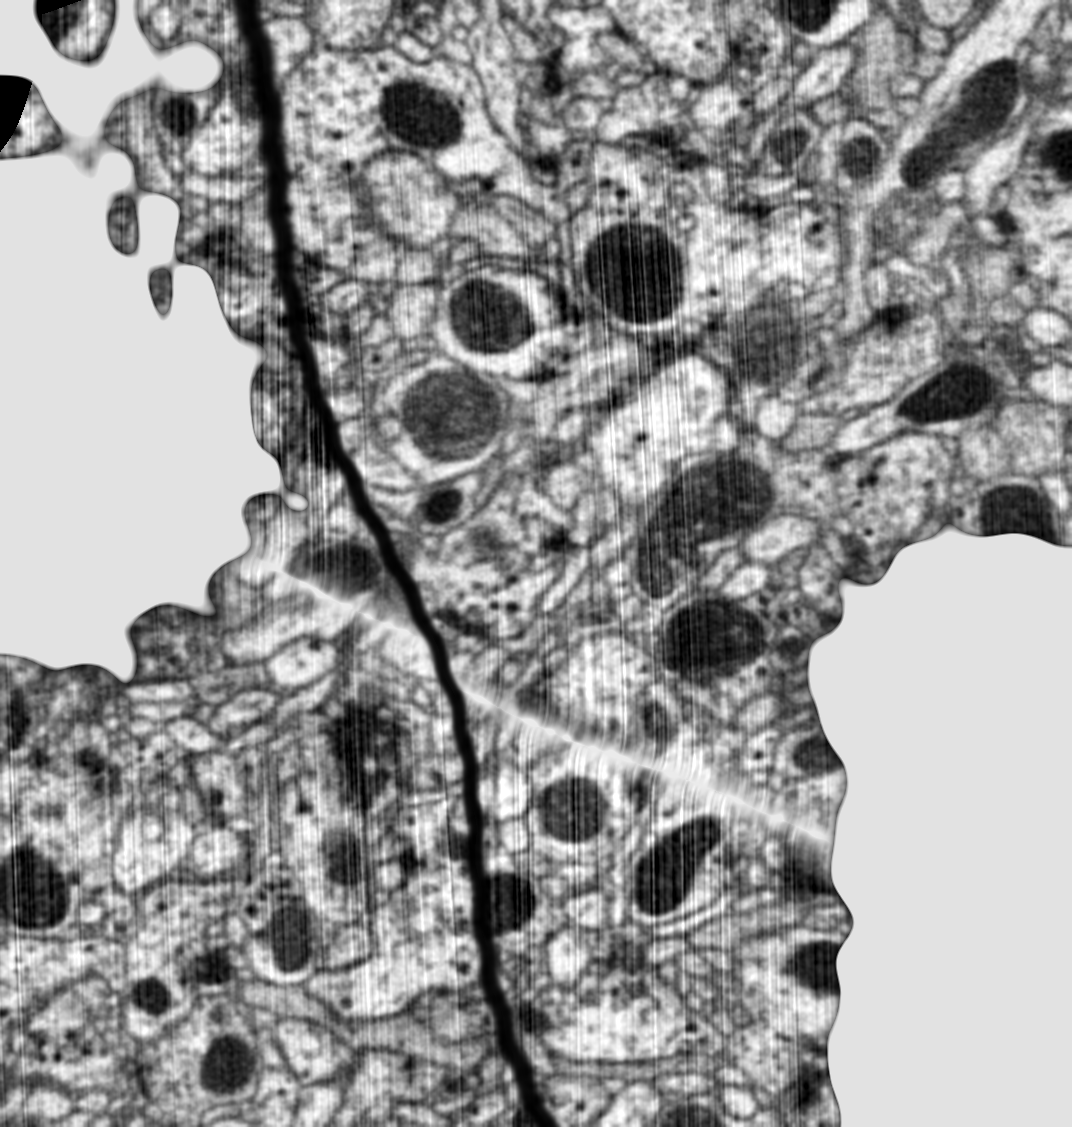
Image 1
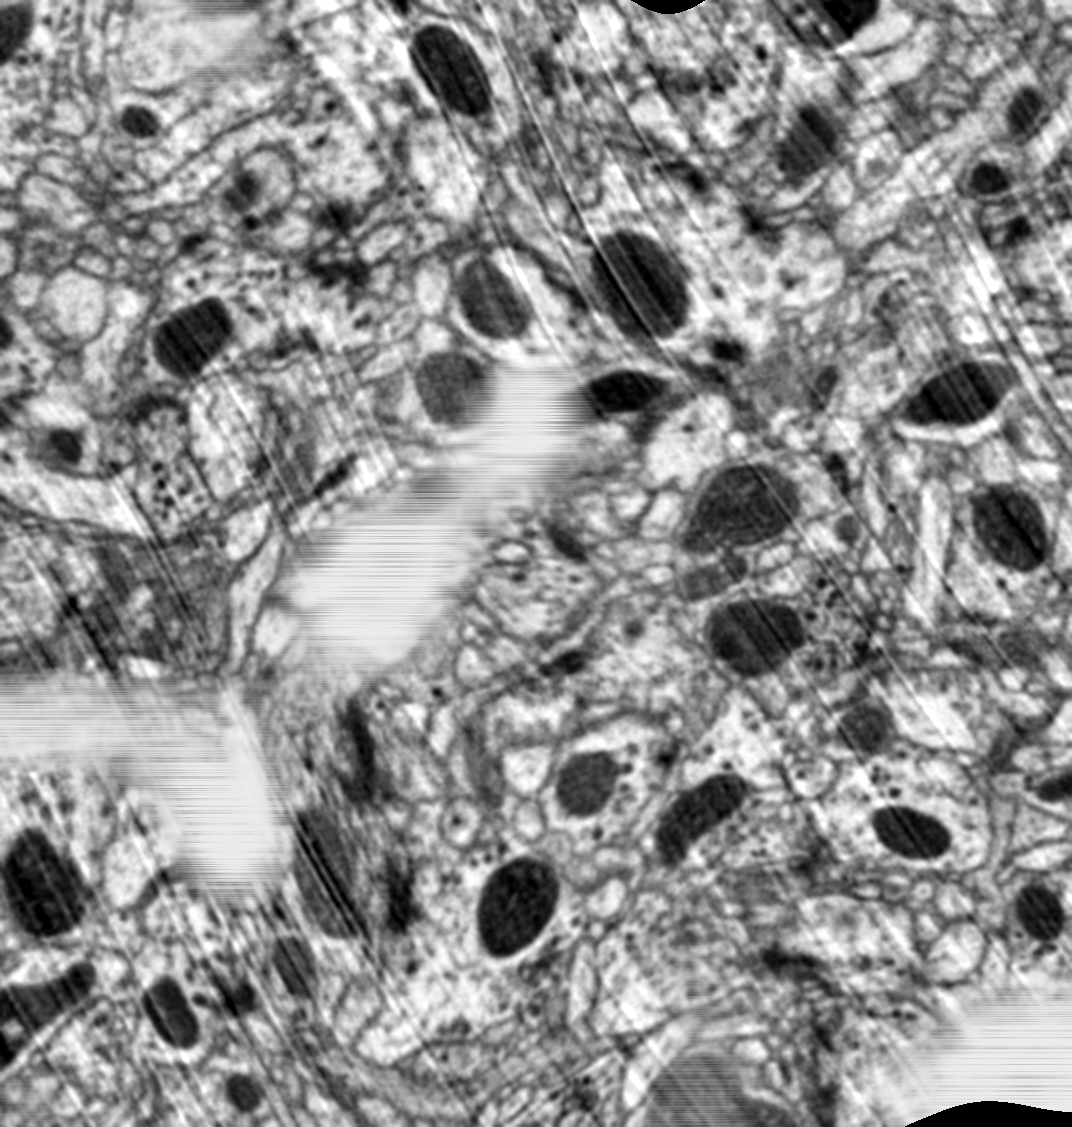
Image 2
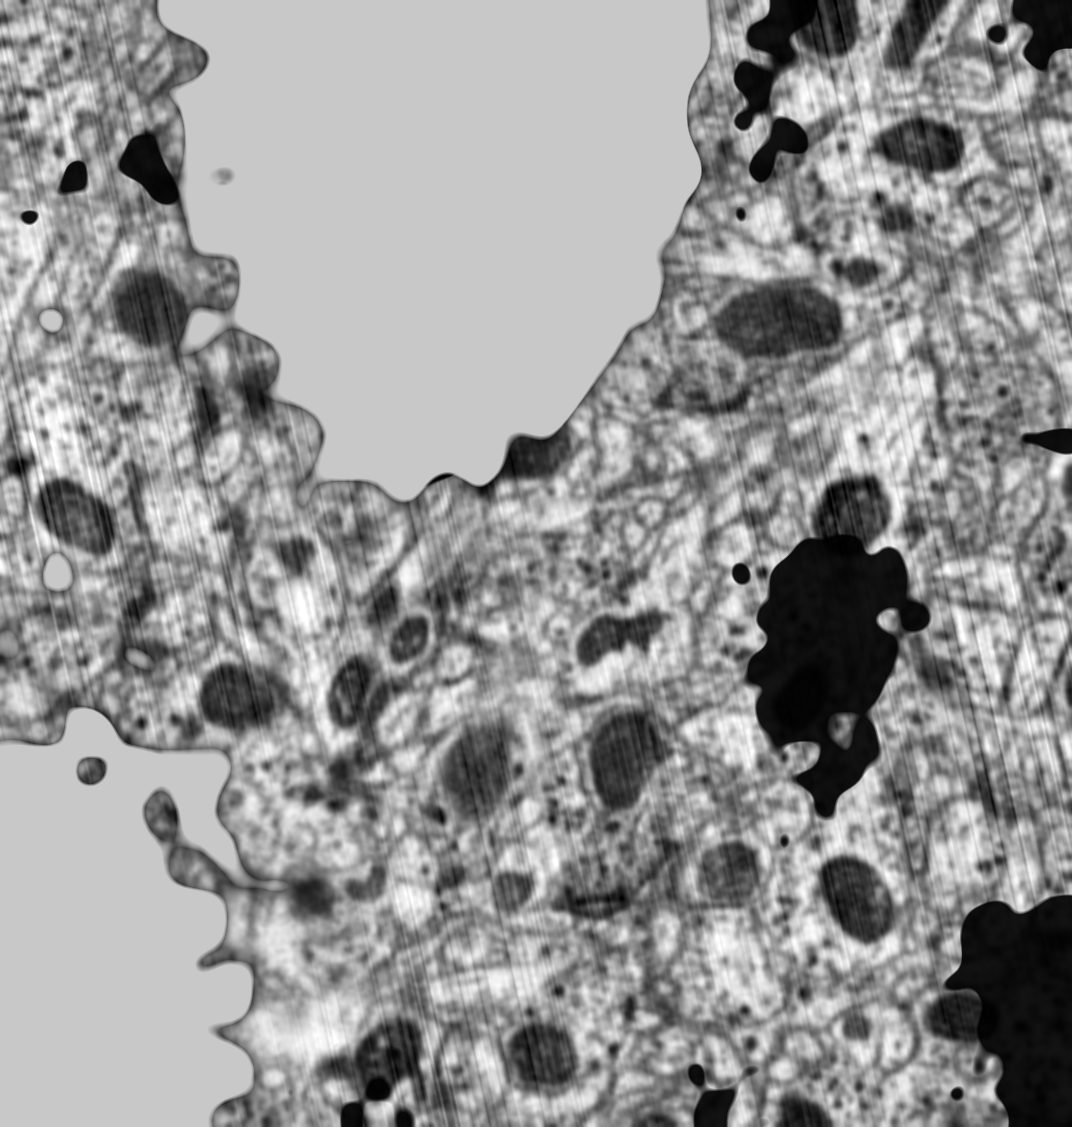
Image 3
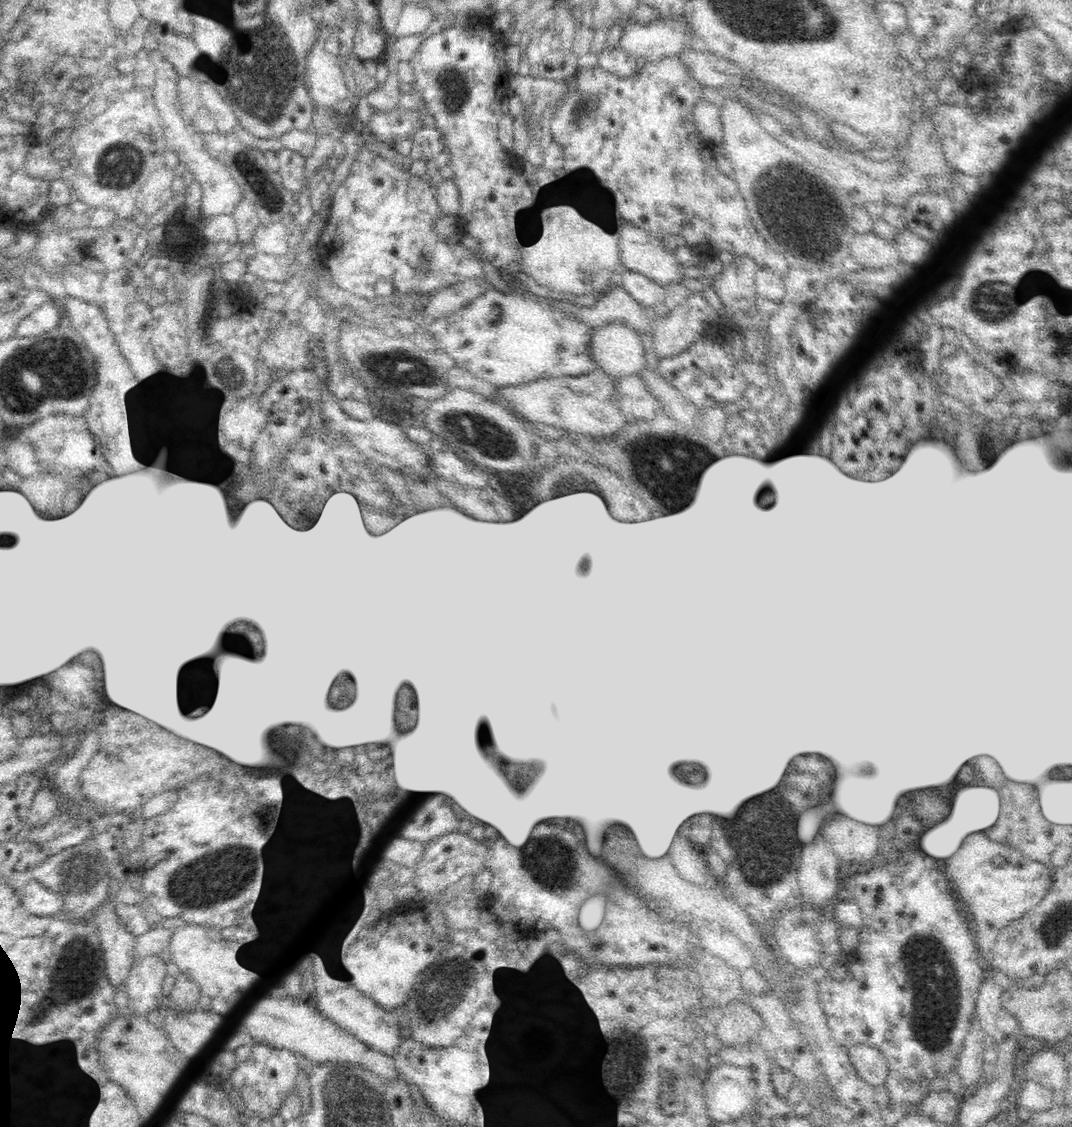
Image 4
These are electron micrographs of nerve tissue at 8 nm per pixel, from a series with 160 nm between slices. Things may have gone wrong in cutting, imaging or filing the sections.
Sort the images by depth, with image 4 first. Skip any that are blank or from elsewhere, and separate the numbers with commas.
4, 3, 2, 1

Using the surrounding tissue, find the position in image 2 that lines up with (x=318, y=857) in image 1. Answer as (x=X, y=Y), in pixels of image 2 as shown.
(x=307, y=888)

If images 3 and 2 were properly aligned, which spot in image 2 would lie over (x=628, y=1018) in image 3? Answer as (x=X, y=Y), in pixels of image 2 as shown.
(x=988, y=618)

